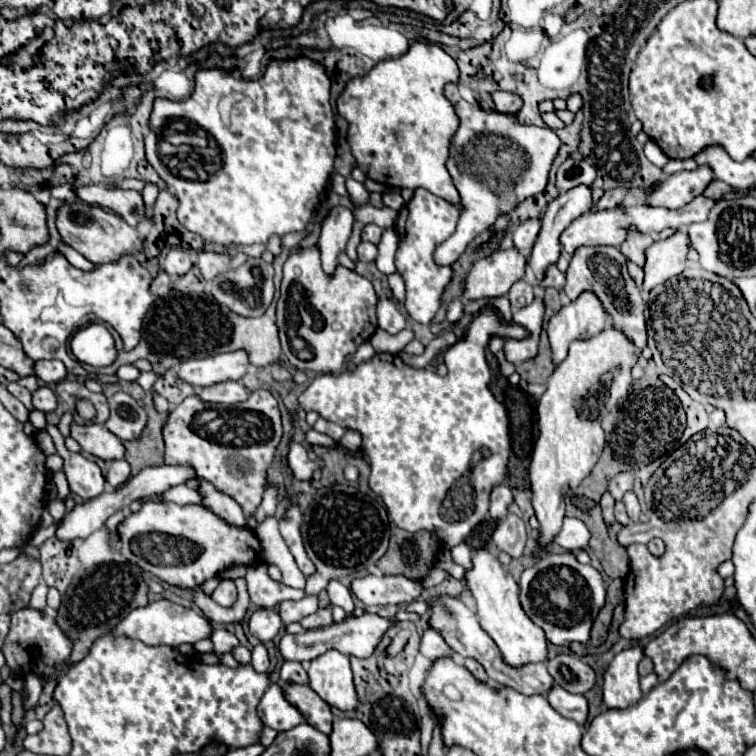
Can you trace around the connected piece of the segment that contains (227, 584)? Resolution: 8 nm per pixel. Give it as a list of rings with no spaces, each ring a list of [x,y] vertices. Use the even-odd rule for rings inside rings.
[[[221,580],[219,586],[215,588],[215,592],[211,594],[211,598],[221,604],[221,606],[233,606],[237,600],[237,588],[233,580]]]

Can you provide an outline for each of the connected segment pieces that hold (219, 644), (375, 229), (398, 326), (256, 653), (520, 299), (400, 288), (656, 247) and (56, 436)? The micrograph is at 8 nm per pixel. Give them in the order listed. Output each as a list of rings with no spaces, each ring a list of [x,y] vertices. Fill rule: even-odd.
[[[215,628],[213,634],[211,634],[211,640],[213,640],[213,644],[215,644],[215,652],[217,652],[217,654],[231,652],[231,650],[239,644],[239,640],[237,640],[231,632],[227,632],[225,628]]]
[[[367,224],[361,232],[361,240],[367,240],[367,242],[373,242],[373,244],[379,244],[381,240],[381,234],[383,230],[377,226],[377,224]]]
[[[393,298],[377,300],[377,324],[387,334],[397,334],[405,328],[405,316],[399,312]]]
[[[257,644],[257,646],[253,648],[251,666],[253,666],[257,672],[267,672],[267,670],[269,670],[269,656],[267,656],[267,650],[265,650],[263,644]]]
[[[519,280],[519,282],[515,282],[515,284],[511,286],[507,298],[509,298],[513,310],[525,308],[525,306],[529,306],[529,304],[535,300],[535,288],[533,288],[529,282]]]
[[[399,272],[389,274],[389,286],[391,286],[393,296],[395,296],[397,300],[403,300],[403,298],[405,298],[405,280],[403,280],[403,276],[401,276]]]
[[[675,232],[667,240],[657,240],[645,250],[645,282],[643,290],[649,292],[659,284],[665,284],[673,276],[679,276],[685,270],[687,258],[687,234]]]
[[[47,426],[47,432],[51,434],[51,438],[55,442],[57,454],[65,460],[63,472],[69,480],[71,492],[79,494],[83,500],[99,496],[105,490],[105,484],[107,484],[105,478],[103,478],[101,468],[93,460],[85,458],[83,454],[69,452],[65,448],[64,438],[57,426]]]

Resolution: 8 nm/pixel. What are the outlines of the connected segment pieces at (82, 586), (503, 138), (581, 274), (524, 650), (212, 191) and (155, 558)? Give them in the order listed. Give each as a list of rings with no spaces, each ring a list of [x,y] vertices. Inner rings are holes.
[[[117,562],[99,564],[93,570],[87,570],[81,578],[75,578],[67,592],[63,594],[63,602],[57,610],[57,622],[61,624],[61,628],[65,628],[65,632],[69,632],[69,636],[73,636],[75,644],[73,654],[69,658],[69,666],[81,660],[81,656],[89,652],[91,644],[99,636],[107,634],[117,622],[121,622],[129,614],[129,610],[149,604],[147,592],[149,586],[147,580],[143,578],[141,568],[133,570],[127,564]]]
[[[447,84],[445,96],[451,104],[455,104],[455,112],[459,116],[459,130],[449,146],[447,170],[459,190],[463,212],[457,234],[447,238],[433,252],[439,266],[451,266],[457,262],[473,238],[487,232],[499,216],[513,212],[521,202],[543,192],[549,180],[551,164],[561,148],[559,136],[551,128],[525,126],[517,122],[515,114],[501,114],[473,106],[459,96],[457,84]]]
[[[581,246],[577,248],[569,270],[567,270],[567,282],[563,286],[567,298],[573,302],[583,292],[595,292],[601,300],[605,312],[611,316],[613,328],[623,332],[637,348],[643,348],[647,344],[647,328],[645,328],[645,304],[641,298],[641,290],[633,282],[633,278],[627,272],[627,258],[613,246]]]
[[[481,546],[473,550],[471,560],[473,560],[473,568],[465,572],[465,582],[475,598],[481,628],[495,640],[495,644],[503,654],[503,660],[513,666],[547,660],[545,632],[537,624],[533,624],[533,620],[525,614],[519,600],[517,580],[507,572],[507,568],[499,562],[499,558],[493,554],[489,546]]]
[[[295,56],[295,58],[287,58],[287,60],[277,60],[271,58],[267,64],[265,74],[259,80],[243,80],[243,78],[235,78],[233,72],[229,70],[221,70],[221,68],[211,68],[211,70],[197,70],[195,72],[195,90],[187,100],[175,102],[169,98],[155,98],[153,104],[153,114],[151,114],[151,134],[147,134],[145,138],[145,150],[147,150],[147,162],[157,170],[157,174],[161,176],[161,180],[171,186],[179,198],[179,210],[177,210],[177,218],[179,222],[199,234],[205,242],[215,242],[215,244],[267,244],[271,234],[287,234],[287,232],[297,232],[303,230],[305,224],[311,220],[313,210],[319,204],[319,194],[327,188],[329,178],[331,178],[331,170],[333,170],[333,160],[337,155],[336,142],[337,134],[335,130],[335,114],[329,102],[329,88],[331,88],[331,78],[327,76],[327,70],[321,62],[315,62],[307,56]],[[157,132],[163,132],[163,142],[157,140]]]
[[[145,502],[143,508],[135,514],[129,514],[119,526],[117,526],[117,540],[121,540],[121,556],[127,564],[141,562],[143,568],[147,568],[153,576],[159,580],[165,580],[167,584],[179,586],[179,588],[193,588],[199,586],[203,580],[209,580],[217,576],[221,570],[235,566],[235,564],[253,564],[255,558],[259,560],[259,538],[247,530],[247,528],[233,528],[231,524],[225,524],[219,516],[215,516],[205,506],[179,506],[175,502]]]

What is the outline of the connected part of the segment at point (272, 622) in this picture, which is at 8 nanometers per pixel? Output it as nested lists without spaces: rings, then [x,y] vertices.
[[[257,608],[249,618],[249,632],[263,642],[273,640],[281,628],[283,628],[283,622],[279,614],[271,608]]]

